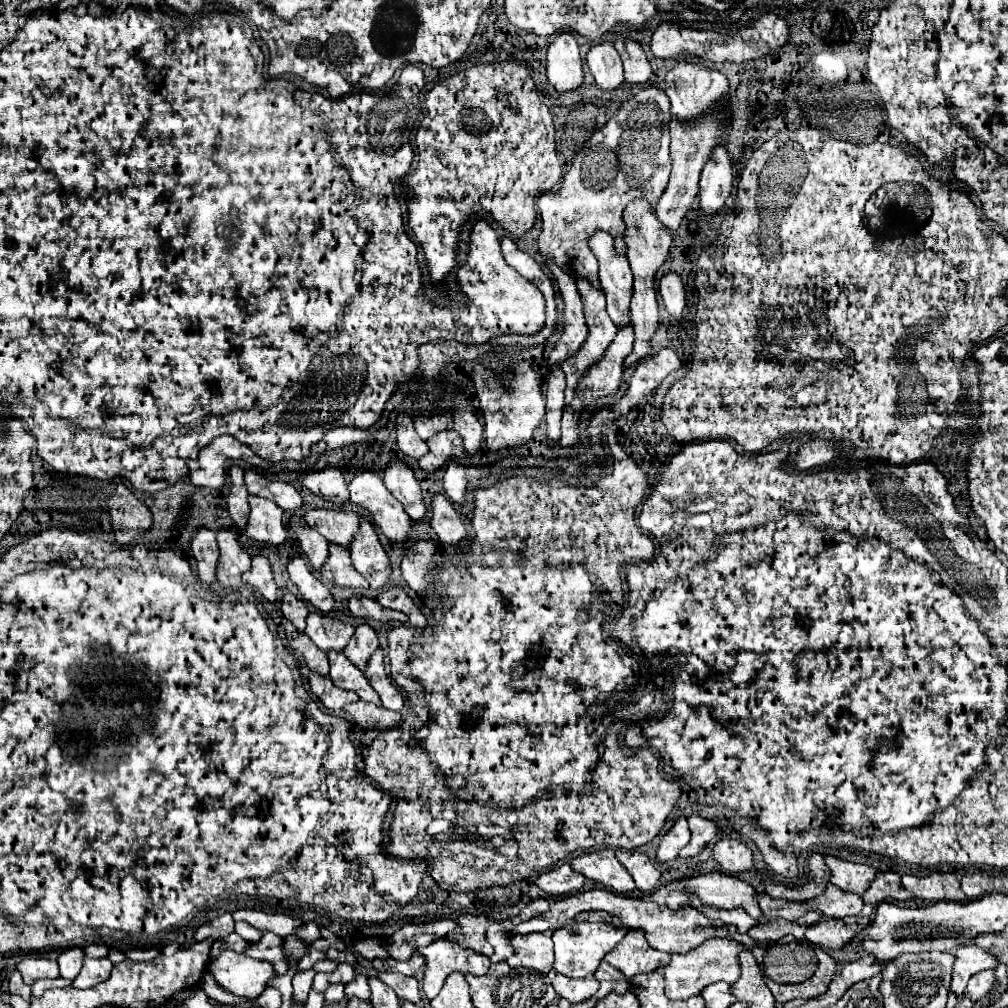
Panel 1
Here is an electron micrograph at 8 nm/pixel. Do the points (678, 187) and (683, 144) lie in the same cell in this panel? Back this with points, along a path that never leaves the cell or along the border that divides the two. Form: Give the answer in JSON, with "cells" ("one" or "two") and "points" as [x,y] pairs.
{"cells":"one","points":[[682,166]]}

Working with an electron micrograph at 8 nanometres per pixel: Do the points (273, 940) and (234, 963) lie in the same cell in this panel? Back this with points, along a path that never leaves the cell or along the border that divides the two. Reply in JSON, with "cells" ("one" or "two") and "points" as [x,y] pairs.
{"cells":"two","points":[[244,954],[246,956],[249,956],[250,958],[261,960],[262,962],[272,963],[272,965],[274,966],[276,976]]}

